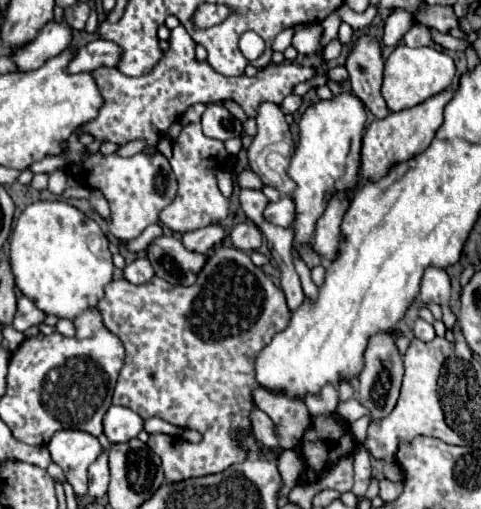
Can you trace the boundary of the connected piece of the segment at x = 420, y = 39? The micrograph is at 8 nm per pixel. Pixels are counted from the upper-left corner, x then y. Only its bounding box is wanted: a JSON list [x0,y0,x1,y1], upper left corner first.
[404,24,438,48]

